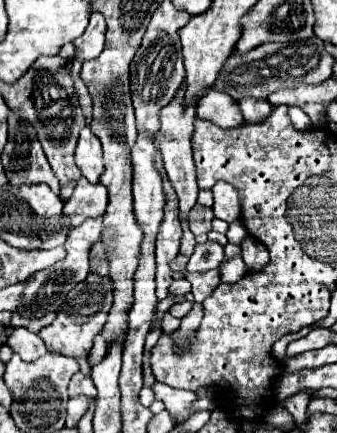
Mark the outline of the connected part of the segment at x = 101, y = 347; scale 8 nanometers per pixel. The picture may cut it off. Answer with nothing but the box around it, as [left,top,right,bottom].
[89,336,107,364]

